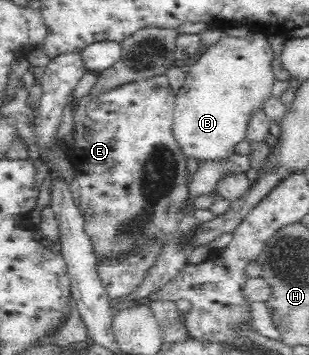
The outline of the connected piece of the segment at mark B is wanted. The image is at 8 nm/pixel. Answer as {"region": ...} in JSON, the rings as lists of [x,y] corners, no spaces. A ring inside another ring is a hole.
{"region":[[[253,33],[246,37],[233,37],[227,34],[214,45],[203,47],[202,55],[190,65],[184,85],[175,95],[173,109],[173,137],[180,145],[186,158],[200,162],[222,160],[235,153],[235,146],[246,140],[248,117],[254,109],[262,108],[262,101],[271,95],[275,76],[271,63],[274,59],[270,43],[263,33]]]}

